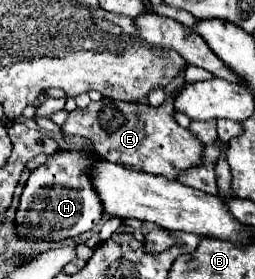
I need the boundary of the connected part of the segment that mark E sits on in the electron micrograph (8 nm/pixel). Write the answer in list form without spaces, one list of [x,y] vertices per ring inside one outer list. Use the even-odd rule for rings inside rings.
[[[174,95],[160,107],[150,107],[148,103],[126,103],[102,97],[100,101],[92,101],[86,109],[70,111],[62,129],[66,135],[90,139],[94,151],[108,161],[176,179],[182,169],[194,167],[202,161],[202,143],[188,129],[182,129],[176,123],[172,99]]]

